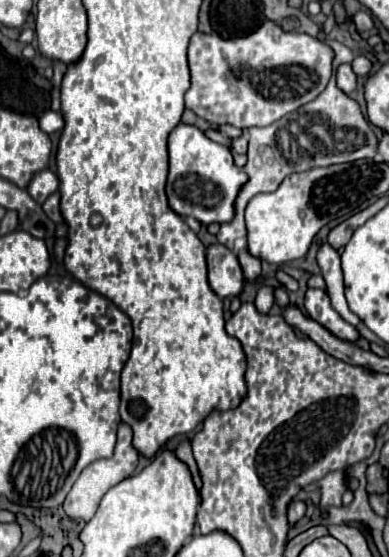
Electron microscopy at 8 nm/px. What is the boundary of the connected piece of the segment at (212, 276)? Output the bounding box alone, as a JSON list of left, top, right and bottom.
[206,244,242,298]

